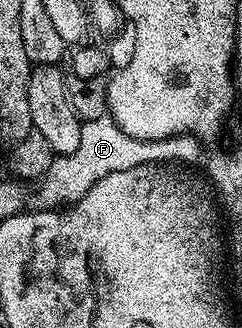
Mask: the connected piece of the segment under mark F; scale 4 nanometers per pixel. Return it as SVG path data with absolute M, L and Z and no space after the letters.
M110 115L95 118L94 121L81 124L81 140L74 153L57 155L50 169L41 179L36 191L33 206L37 210L57 210L59 207L76 203L102 177L110 173L136 168L146 163L177 163L192 165L200 157L201 140L195 135L175 135L172 138L136 139L126 134Z

